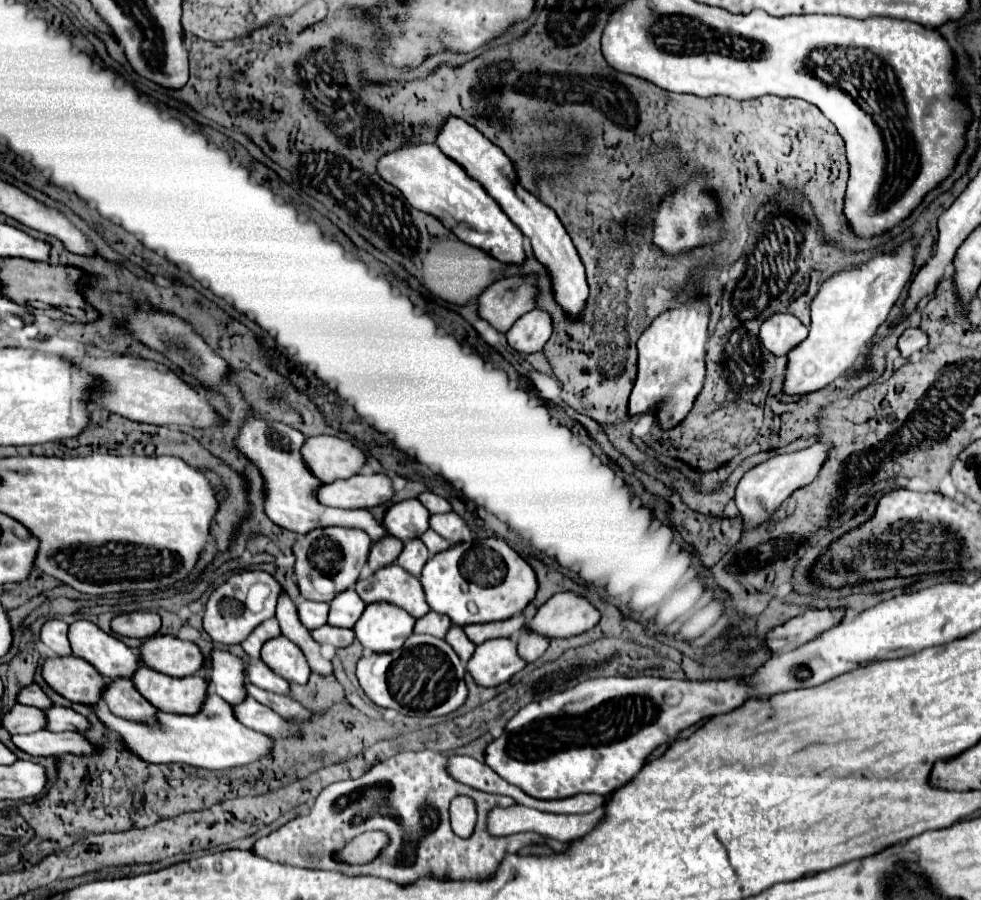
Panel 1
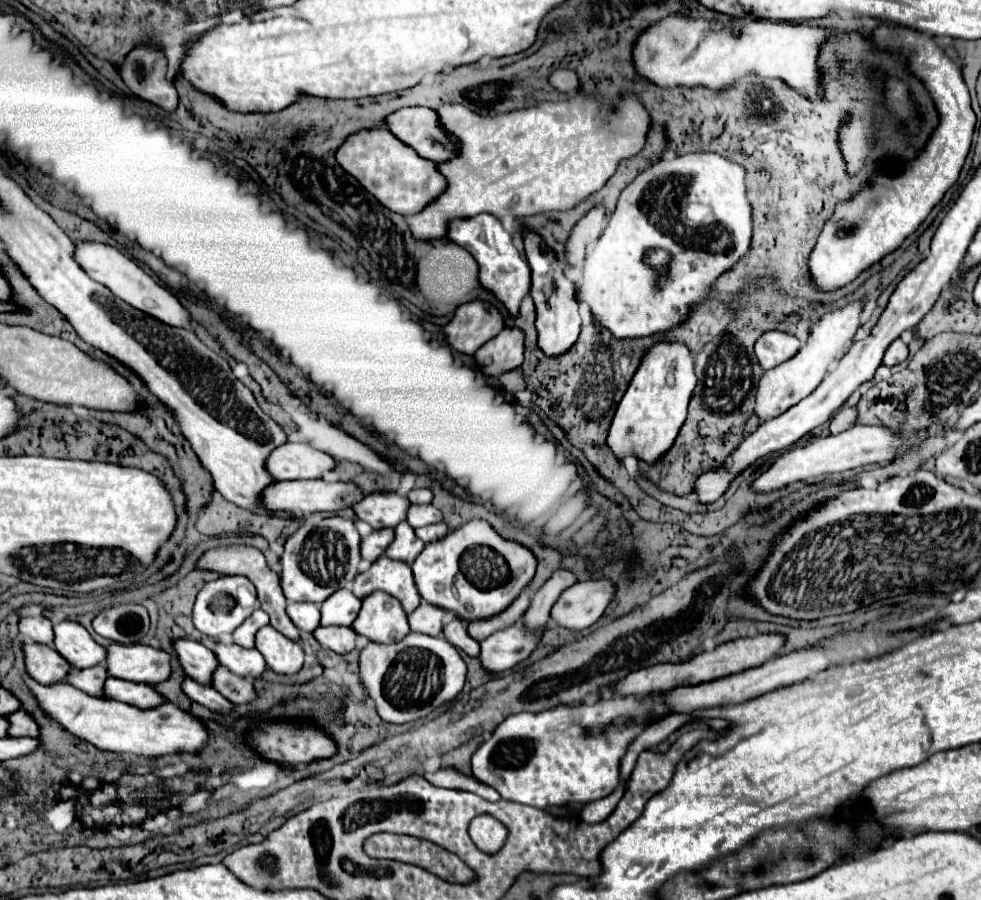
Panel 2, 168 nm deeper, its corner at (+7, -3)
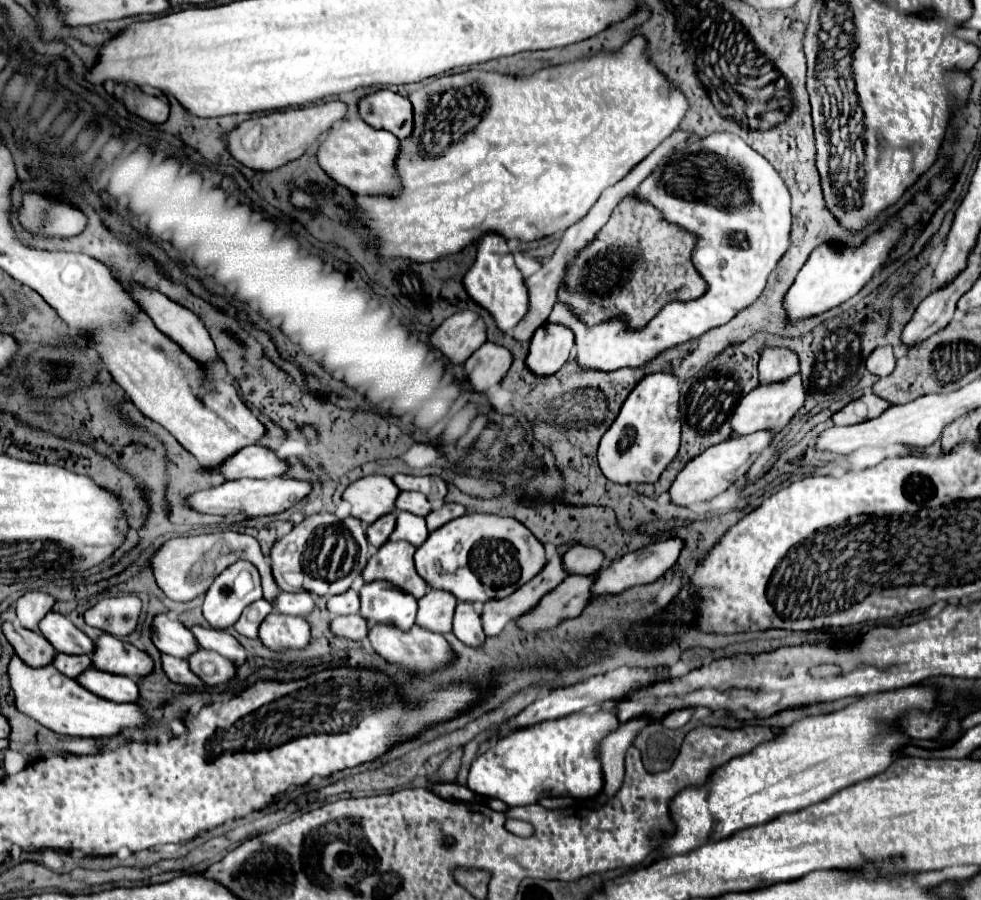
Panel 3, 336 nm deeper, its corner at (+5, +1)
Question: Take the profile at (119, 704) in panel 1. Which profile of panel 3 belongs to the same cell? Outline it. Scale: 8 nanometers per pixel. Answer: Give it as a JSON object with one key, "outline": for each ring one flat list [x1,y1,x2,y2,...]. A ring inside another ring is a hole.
{"outline":[[57,653,53,665,67,677,77,679,83,671,91,669,93,661,89,655,65,655,65,653]]}

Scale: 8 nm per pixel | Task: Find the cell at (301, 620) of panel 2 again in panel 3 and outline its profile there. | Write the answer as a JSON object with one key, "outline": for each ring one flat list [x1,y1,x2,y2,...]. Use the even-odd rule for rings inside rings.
{"outline":[[307,591,281,593,275,603,275,611,285,615,297,615,297,617,307,617,313,609,315,609,315,601]]}

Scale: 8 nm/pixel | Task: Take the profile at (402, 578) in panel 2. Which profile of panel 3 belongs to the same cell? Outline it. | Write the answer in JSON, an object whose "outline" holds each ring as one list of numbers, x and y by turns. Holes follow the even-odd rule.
{"outline":[[387,541,367,563,361,577,363,581,391,581,405,593,411,593,415,599,421,599,427,593,425,581,415,573,413,567,415,547,405,541,393,543]]}

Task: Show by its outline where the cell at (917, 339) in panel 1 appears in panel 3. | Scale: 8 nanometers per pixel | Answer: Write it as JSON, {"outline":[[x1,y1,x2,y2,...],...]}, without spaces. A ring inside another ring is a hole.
{"outline":[[885,345,885,347,877,347,869,359,867,359,867,369,877,375,877,377,885,377,895,369,895,355,893,355,893,347]]}

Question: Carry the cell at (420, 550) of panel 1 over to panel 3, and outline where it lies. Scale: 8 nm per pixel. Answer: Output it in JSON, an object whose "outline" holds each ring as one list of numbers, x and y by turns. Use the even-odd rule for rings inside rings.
{"outline":[[407,511,397,513,397,527,389,537,391,541,407,541,413,547,421,547,427,537,429,537,429,531,425,527,423,517,415,517]]}

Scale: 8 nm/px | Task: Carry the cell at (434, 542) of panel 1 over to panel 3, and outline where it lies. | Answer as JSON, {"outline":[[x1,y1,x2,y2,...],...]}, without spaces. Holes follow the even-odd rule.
{"outline":[[443,503,441,507,433,509,433,511,425,517,427,529,429,529,429,531,435,531,435,529,443,527,445,523,449,523,449,521,461,517,461,515,465,515,465,507,463,507,463,505,459,505,459,503]]}

